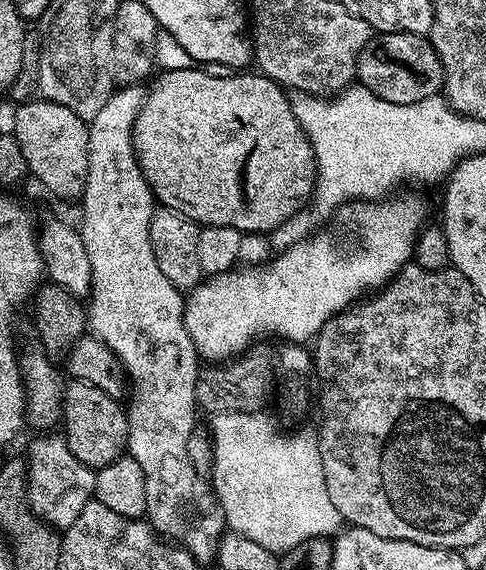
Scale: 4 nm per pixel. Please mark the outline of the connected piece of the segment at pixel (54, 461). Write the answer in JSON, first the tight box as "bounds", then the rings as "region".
{"bounds":[26,434,97,530],"region":[[[37,434],[29,444],[27,459],[29,474],[26,476],[27,498],[31,510],[39,518],[43,518],[51,527],[64,530],[83,514],[83,506],[94,499],[97,474],[88,468],[68,448],[68,442],[61,434]]]}

